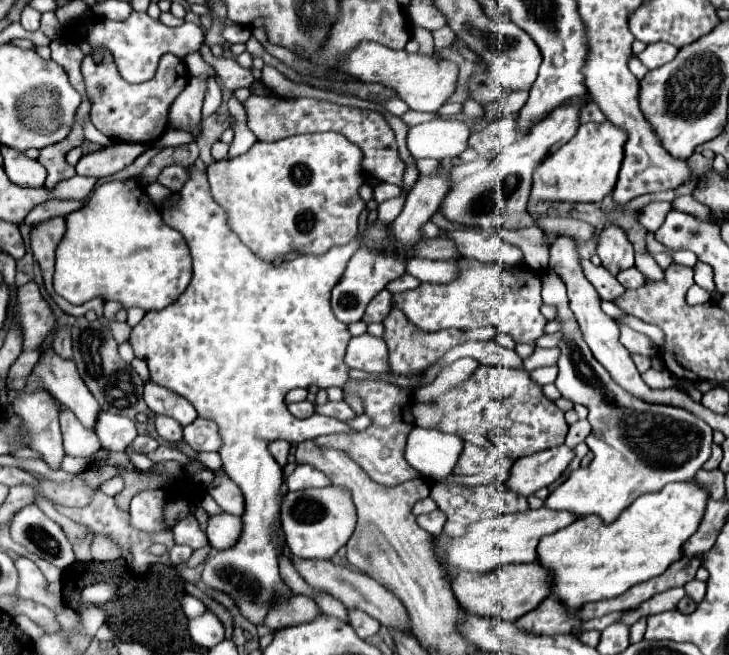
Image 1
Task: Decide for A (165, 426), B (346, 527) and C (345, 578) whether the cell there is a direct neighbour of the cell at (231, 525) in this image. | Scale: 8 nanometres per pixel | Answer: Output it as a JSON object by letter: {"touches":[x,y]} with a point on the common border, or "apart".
{"A":"apart","B":"apart","C":"apart"}

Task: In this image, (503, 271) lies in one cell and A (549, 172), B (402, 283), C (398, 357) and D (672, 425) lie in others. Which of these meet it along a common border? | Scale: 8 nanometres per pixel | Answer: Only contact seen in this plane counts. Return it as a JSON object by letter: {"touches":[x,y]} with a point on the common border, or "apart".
{"A":"apart","B":{"touches":[407,289]},"C":{"touches":[420,328]},"D":{"touches":[541,287]}}

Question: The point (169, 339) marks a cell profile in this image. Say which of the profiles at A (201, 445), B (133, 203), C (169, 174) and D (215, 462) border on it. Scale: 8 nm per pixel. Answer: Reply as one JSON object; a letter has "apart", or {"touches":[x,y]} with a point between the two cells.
{"A":{"touches":[218,429]},"B":{"touches":[189,254]},"C":{"touches":[185,181]},"D":{"touches":[220,459]}}

